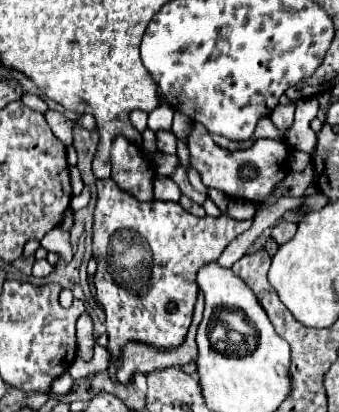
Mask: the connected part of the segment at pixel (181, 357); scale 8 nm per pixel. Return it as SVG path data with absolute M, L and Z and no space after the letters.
M199 291L197 303L195 303L195 315L193 323L187 333L185 345L173 349L173 351L149 351L149 347L129 347L125 351L125 363L121 363L121 371L117 371L117 377L121 383L129 383L133 375L139 371L143 375L157 371L157 369L167 369L167 367L181 367L185 363L191 363L197 357L197 345L195 345L195 335L197 327L203 319L203 293Z

